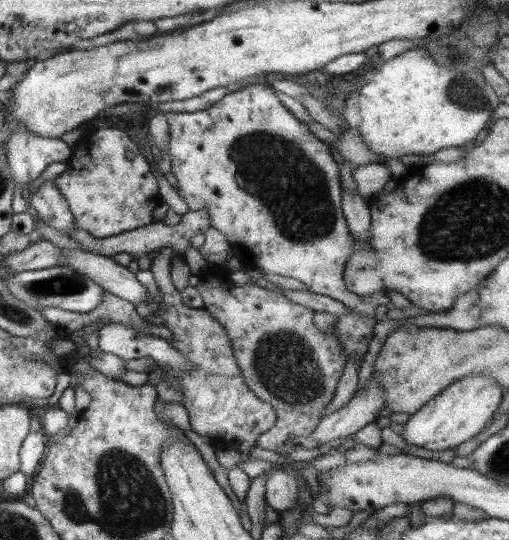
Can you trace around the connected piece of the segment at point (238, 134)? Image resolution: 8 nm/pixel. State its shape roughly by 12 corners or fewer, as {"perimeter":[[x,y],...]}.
{"perimeter":[[248,84],[166,112],[190,211],[245,267],[350,312],[362,361],[389,291],[344,281],[355,238],[339,164]]}

